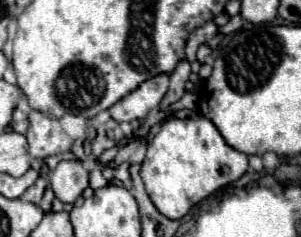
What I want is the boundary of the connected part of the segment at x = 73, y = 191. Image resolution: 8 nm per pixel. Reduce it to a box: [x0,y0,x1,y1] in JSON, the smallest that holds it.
[50,160,88,202]

